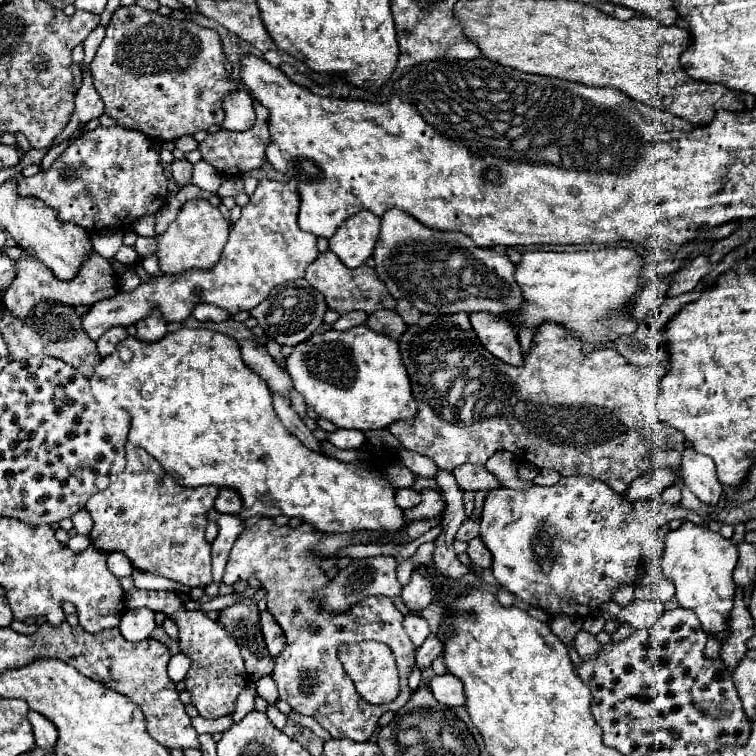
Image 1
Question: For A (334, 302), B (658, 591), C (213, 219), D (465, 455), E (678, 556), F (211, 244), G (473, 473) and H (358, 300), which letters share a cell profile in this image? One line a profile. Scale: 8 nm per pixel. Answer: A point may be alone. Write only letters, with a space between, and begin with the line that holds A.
A H
B
C F
D
E
G

